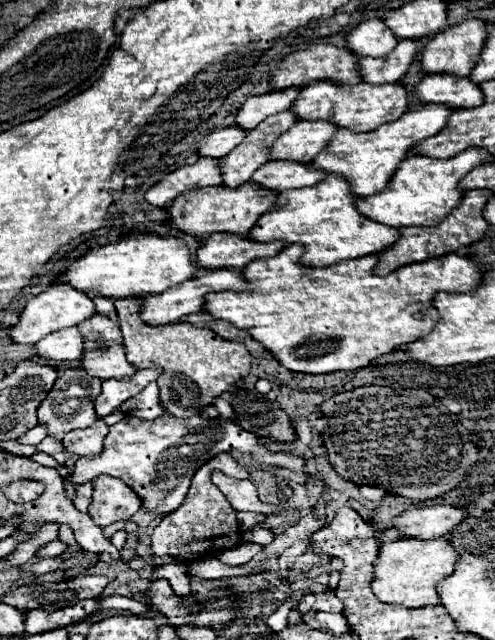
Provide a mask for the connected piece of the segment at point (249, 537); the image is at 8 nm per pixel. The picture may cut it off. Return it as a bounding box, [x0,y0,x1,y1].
[243,526,273,546]

